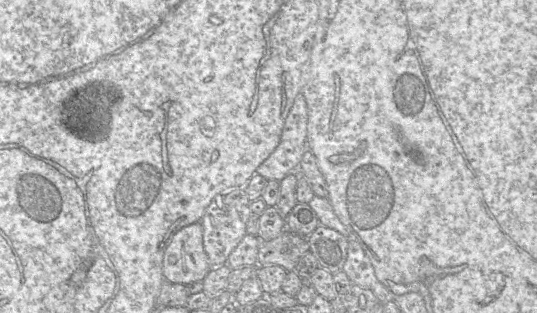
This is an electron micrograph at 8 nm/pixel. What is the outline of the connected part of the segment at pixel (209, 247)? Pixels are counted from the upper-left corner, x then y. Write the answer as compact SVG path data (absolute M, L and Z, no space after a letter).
M231 189L214 197L200 219L203 246L211 267L225 264L228 256L247 234L246 225L250 216L250 200L245 189Z

